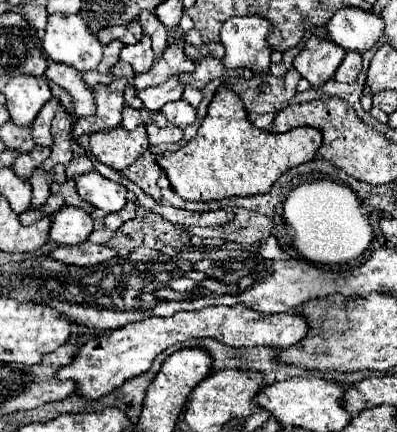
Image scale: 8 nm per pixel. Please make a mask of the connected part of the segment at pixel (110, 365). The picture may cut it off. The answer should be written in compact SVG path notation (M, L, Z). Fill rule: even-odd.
M246 305L234 307L204 307L198 311L180 311L172 317L150 317L144 321L128 323L120 329L108 331L88 339L72 357L72 361L56 371L58 379L72 379L76 393L82 399L100 399L122 387L124 381L138 377L150 369L150 363L166 347L184 343L192 337L212 337L228 347L290 347L298 343L308 331L308 323L300 315L264 315L248 309Z

